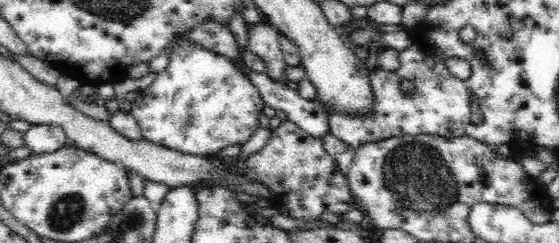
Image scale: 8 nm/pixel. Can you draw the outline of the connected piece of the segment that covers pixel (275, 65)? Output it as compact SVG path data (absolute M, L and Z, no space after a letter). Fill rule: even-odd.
M263 17L262 22L247 25L246 49L259 55L267 64L267 73L271 79L282 81L281 71L286 62L278 41L280 32L275 30Z

